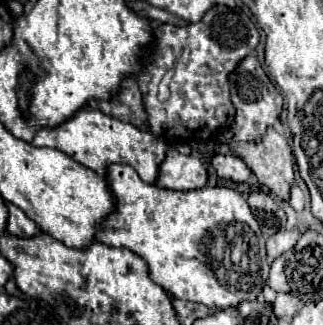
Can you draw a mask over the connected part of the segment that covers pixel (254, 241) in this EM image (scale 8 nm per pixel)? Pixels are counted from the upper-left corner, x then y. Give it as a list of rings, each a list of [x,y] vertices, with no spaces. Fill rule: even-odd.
[[[108,165],[104,181],[114,197],[114,211],[102,219],[96,231],[100,243],[112,247],[126,247],[146,261],[148,275],[162,289],[178,299],[196,301],[210,309],[238,307],[240,301],[254,301],[266,279],[270,265],[266,261],[266,239],[260,231],[242,193],[230,187],[202,187],[194,191],[170,191],[152,183],[144,183],[128,165]]]

